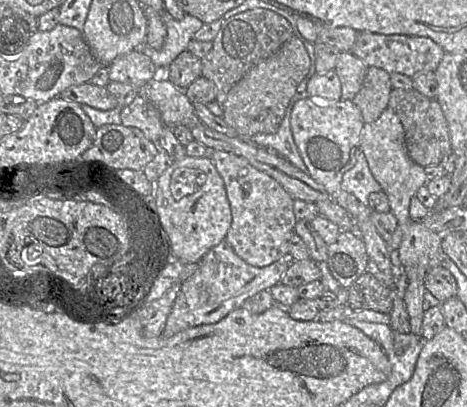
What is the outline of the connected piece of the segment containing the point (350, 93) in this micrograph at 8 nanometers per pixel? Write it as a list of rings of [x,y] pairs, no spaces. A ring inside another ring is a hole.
[[[352,52],[341,53],[335,73],[341,82],[341,100],[353,100],[361,89],[368,66]]]

